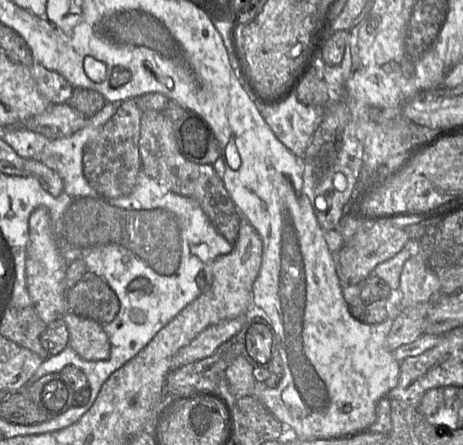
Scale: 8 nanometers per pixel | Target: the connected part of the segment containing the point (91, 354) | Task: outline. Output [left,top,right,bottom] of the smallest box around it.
[63,313,110,361]

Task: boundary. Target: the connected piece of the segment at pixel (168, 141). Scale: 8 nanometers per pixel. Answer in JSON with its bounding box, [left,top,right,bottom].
[139,112,244,244]

